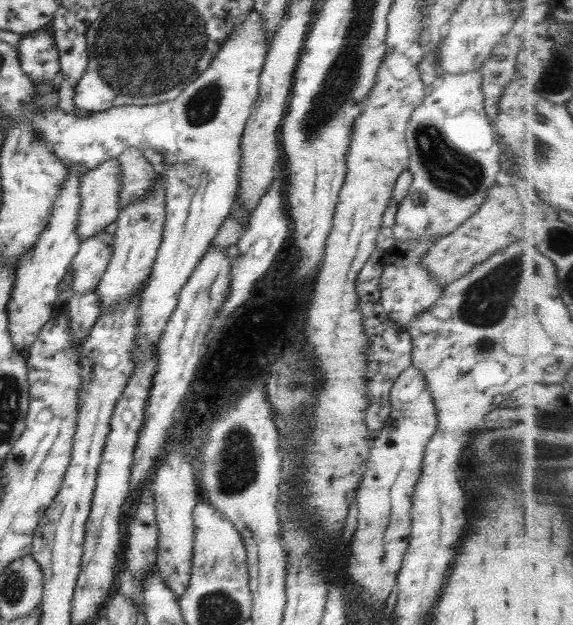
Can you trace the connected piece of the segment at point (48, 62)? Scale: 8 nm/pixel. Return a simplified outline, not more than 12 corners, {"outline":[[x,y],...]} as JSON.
{"outline":[[52,31],[24,34],[16,48],[31,81],[51,81],[60,72]]}

